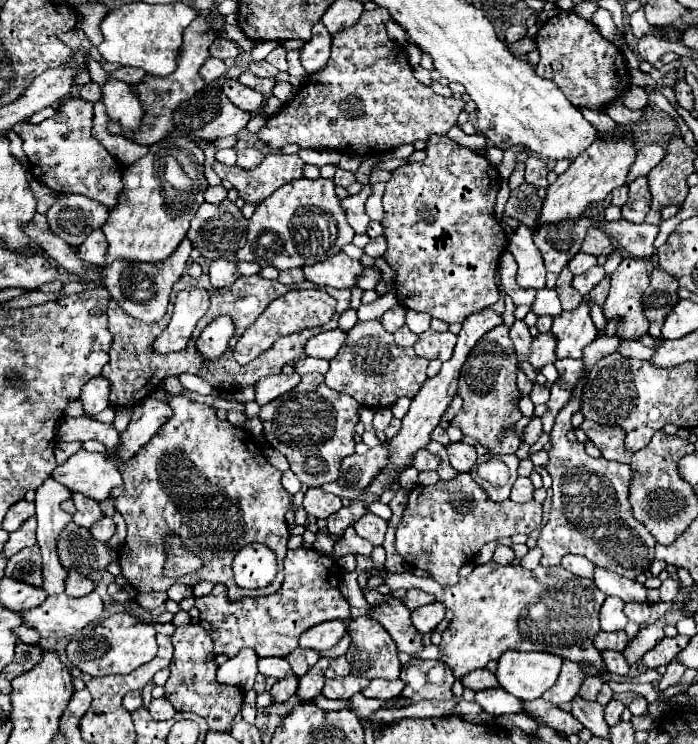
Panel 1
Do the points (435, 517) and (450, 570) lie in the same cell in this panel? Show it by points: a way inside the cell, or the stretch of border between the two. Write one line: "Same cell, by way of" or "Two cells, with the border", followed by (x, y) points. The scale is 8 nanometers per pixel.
Same cell, by way of (440, 526), (446, 569)

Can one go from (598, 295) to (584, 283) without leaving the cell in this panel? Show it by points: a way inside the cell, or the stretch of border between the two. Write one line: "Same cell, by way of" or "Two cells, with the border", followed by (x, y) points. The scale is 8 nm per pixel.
Two cells, with the border (589, 295), (589, 293), (607, 276)

